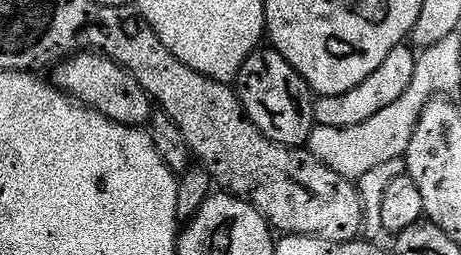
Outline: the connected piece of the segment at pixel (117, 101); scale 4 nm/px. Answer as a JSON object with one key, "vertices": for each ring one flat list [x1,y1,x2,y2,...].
{"vertices":[[82,52,65,59,56,67,56,70,57,89,68,94,81,105,95,109,111,121,124,126,141,128,150,121,149,113,155,110,155,106,148,92,114,58,96,52]]}

